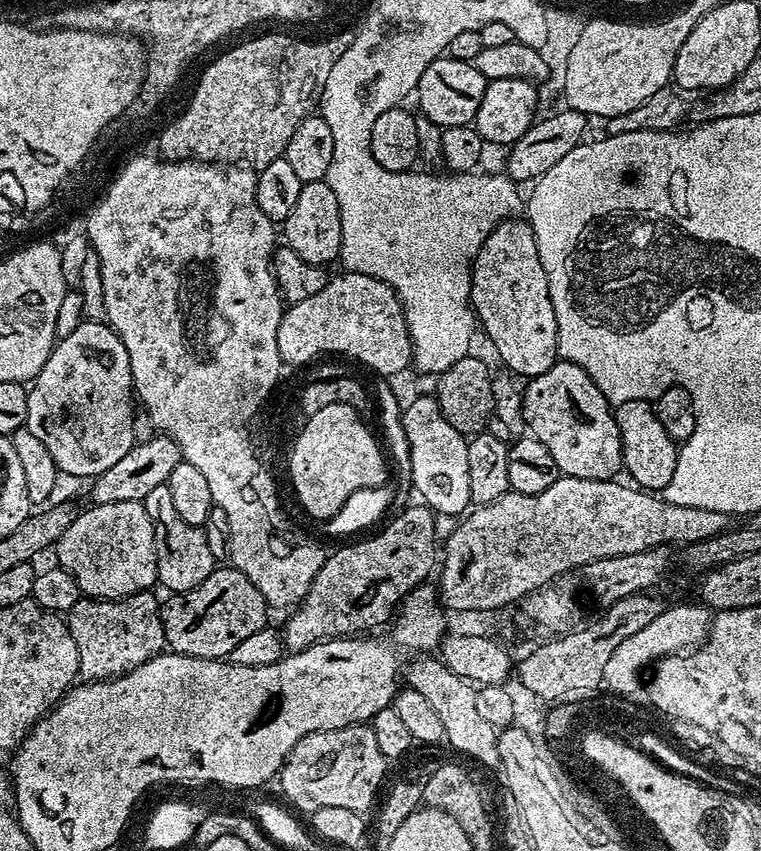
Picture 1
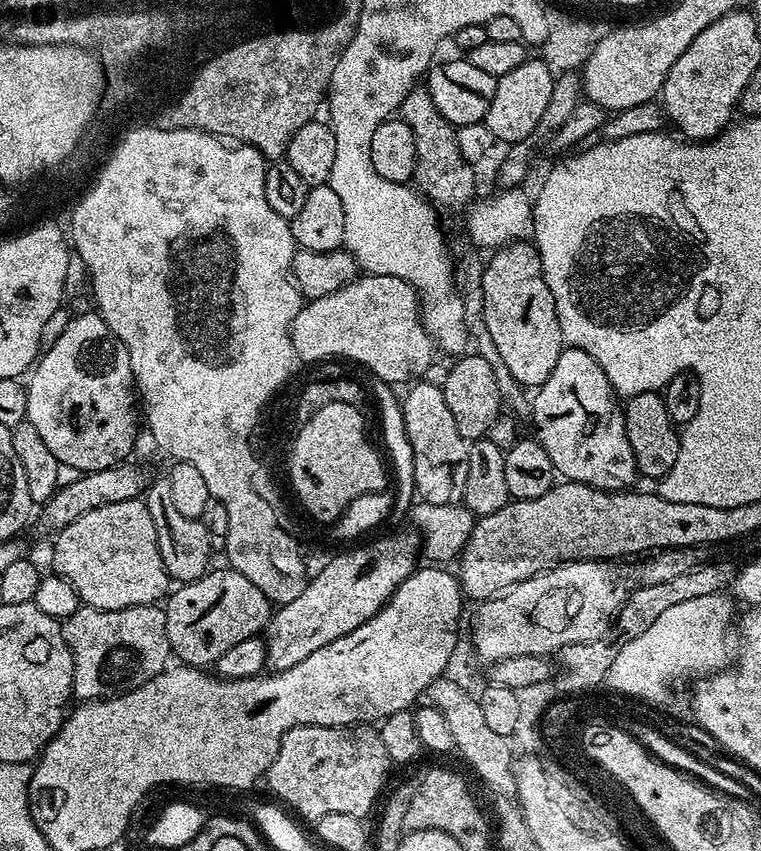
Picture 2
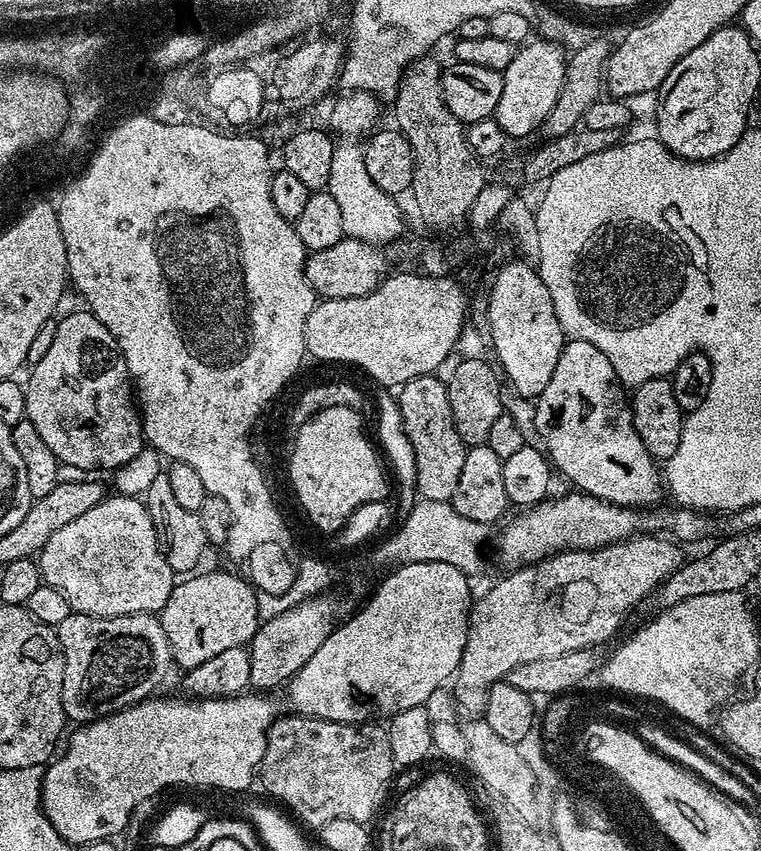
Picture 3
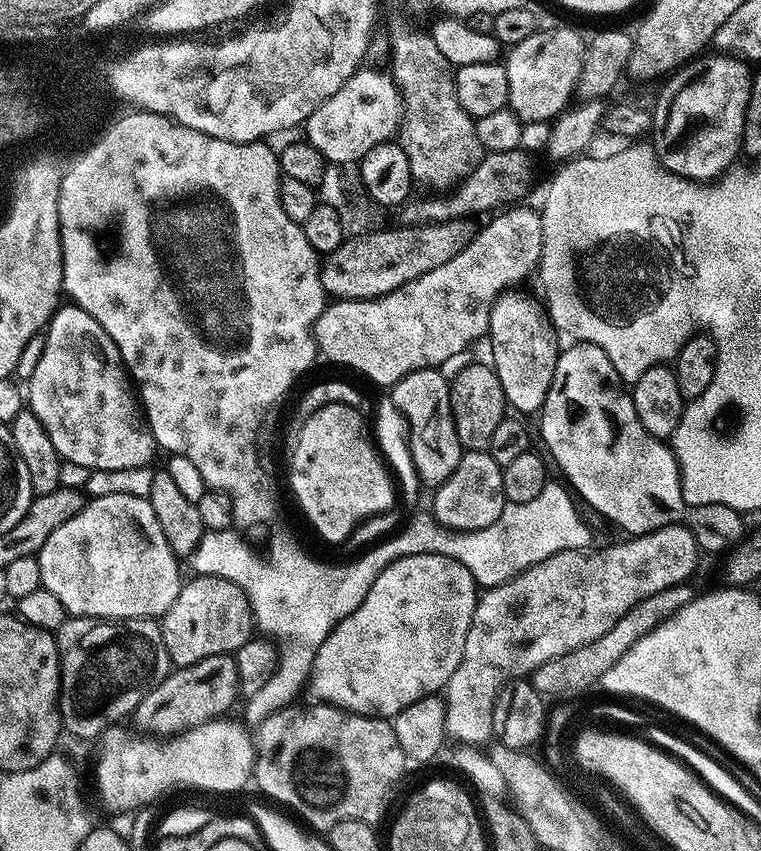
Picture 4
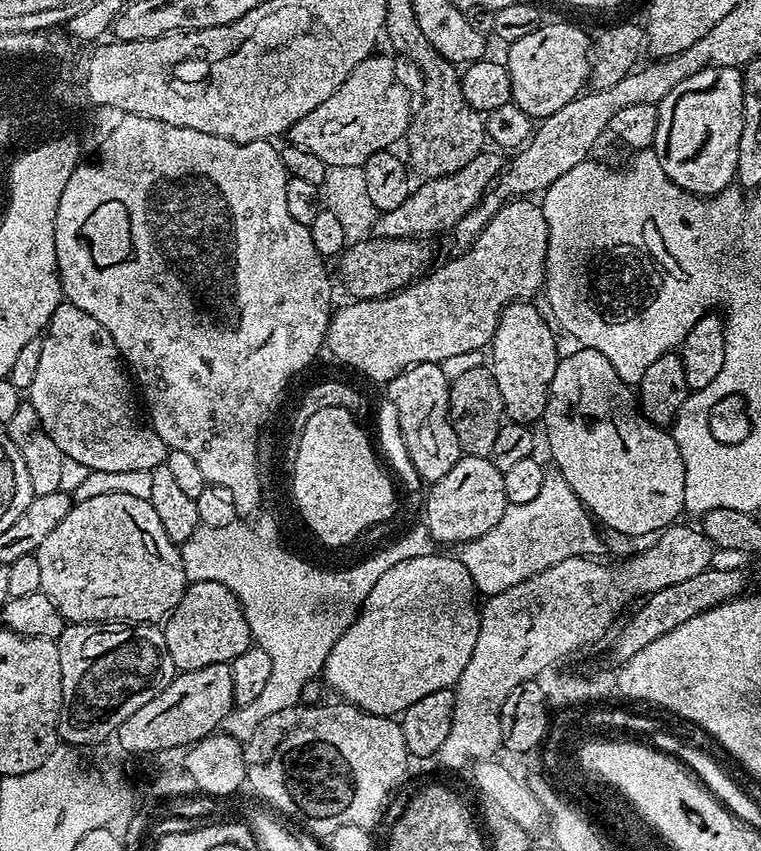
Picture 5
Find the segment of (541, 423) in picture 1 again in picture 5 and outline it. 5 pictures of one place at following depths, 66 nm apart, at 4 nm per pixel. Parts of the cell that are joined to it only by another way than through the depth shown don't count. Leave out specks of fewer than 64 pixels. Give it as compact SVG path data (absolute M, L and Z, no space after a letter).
M580 346L577 349L557 359L544 407L542 423L552 451L551 463L560 469L562 478L570 482L570 490L578 494L585 508L603 527L605 524L624 536L659 534L677 523L681 519L680 512L685 511L686 474L675 438L671 431L647 420L633 389L618 378L618 370L610 366L605 356L593 348Z

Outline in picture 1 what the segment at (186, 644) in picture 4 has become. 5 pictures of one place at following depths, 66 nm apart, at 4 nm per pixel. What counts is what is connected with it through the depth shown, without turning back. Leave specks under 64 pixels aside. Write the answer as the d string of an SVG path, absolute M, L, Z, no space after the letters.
M218 566L206 578L206 582L198 582L194 590L178 592L167 597L160 609L162 626L164 627L164 643L169 649L178 654L186 654L194 658L206 658L207 660L219 660L231 657L234 646L244 641L249 634L255 634L269 623L270 609L268 603L258 594L258 586L246 578L238 569L231 566Z

